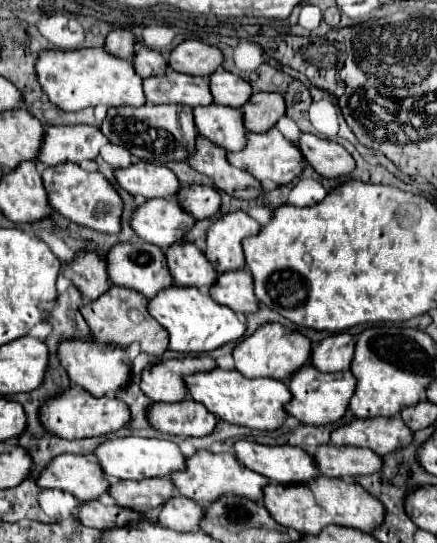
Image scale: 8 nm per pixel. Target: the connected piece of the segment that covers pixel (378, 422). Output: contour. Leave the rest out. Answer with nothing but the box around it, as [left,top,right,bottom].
[331,418,413,456]

